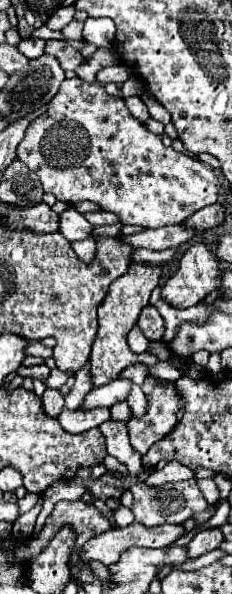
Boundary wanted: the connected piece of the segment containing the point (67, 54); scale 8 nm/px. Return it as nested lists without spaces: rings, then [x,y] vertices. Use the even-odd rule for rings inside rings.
[[[54,38],[46,40],[44,52],[56,56],[56,60],[64,70],[76,70],[84,61],[84,56],[66,40],[54,40]]]

